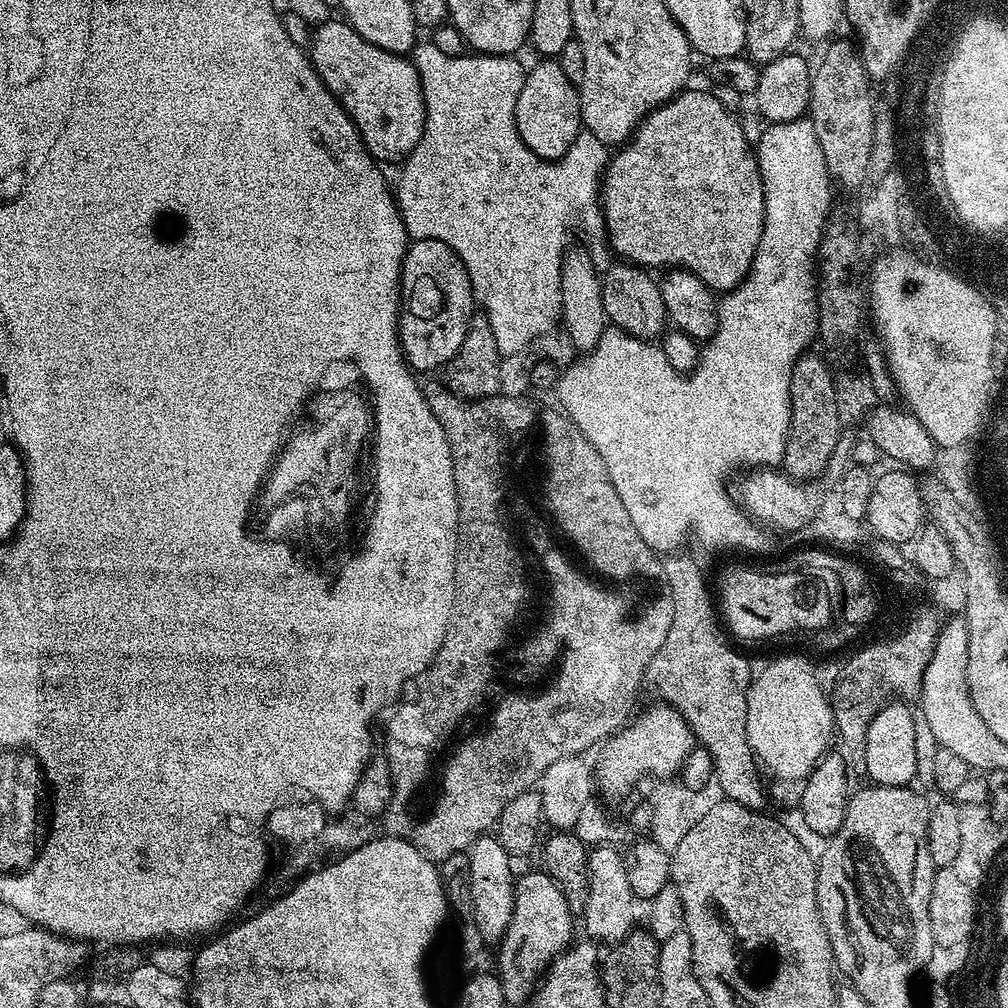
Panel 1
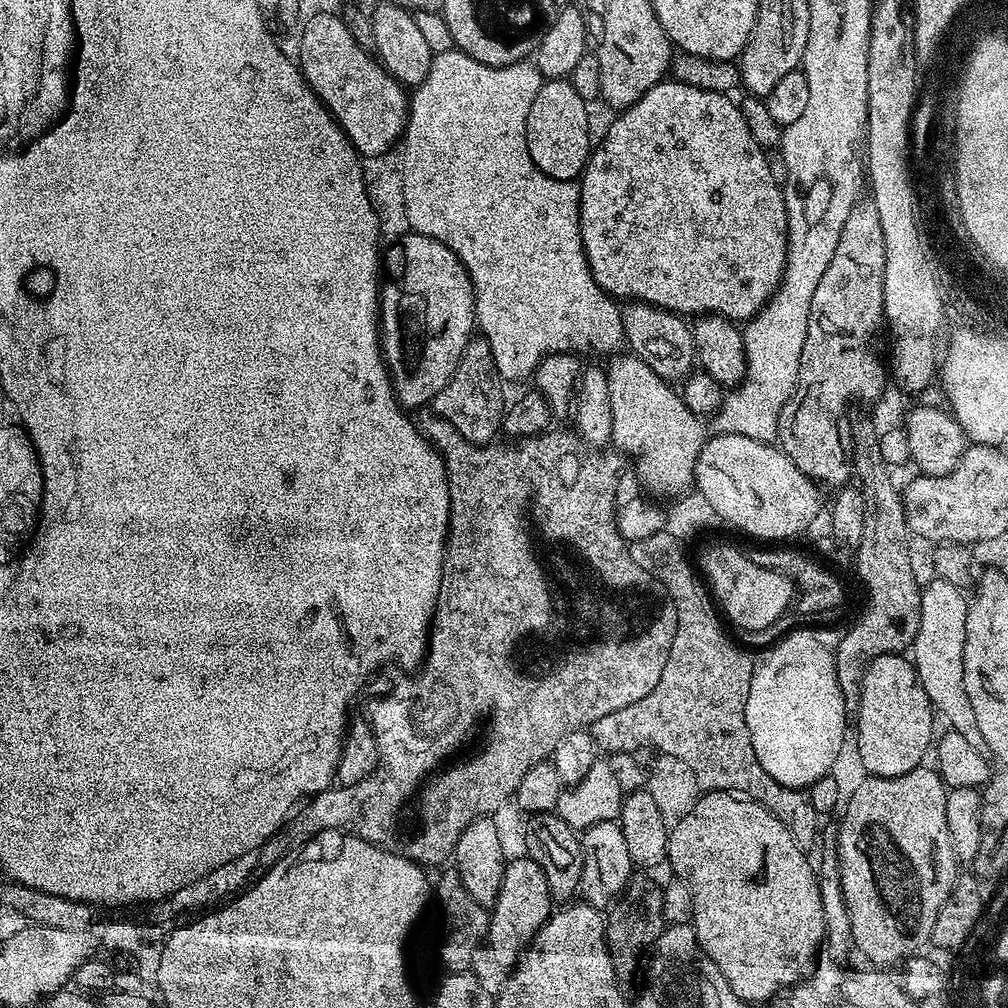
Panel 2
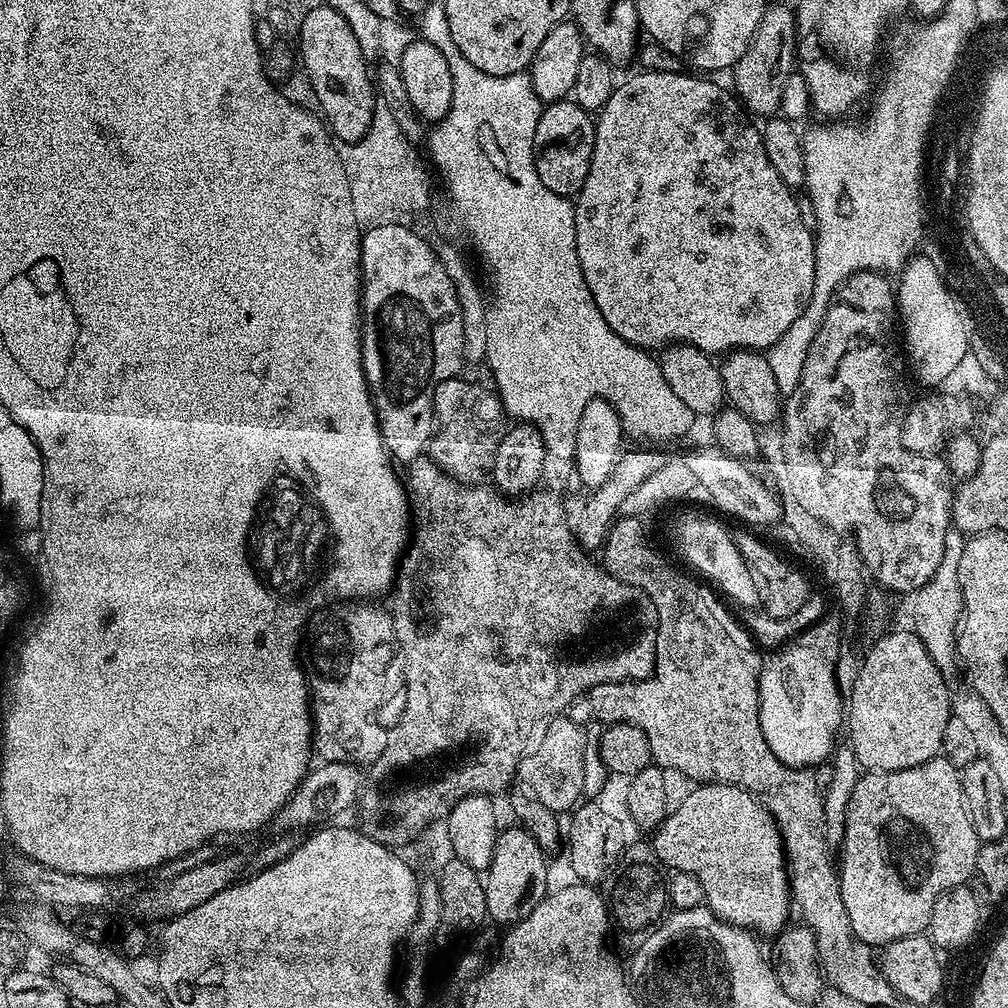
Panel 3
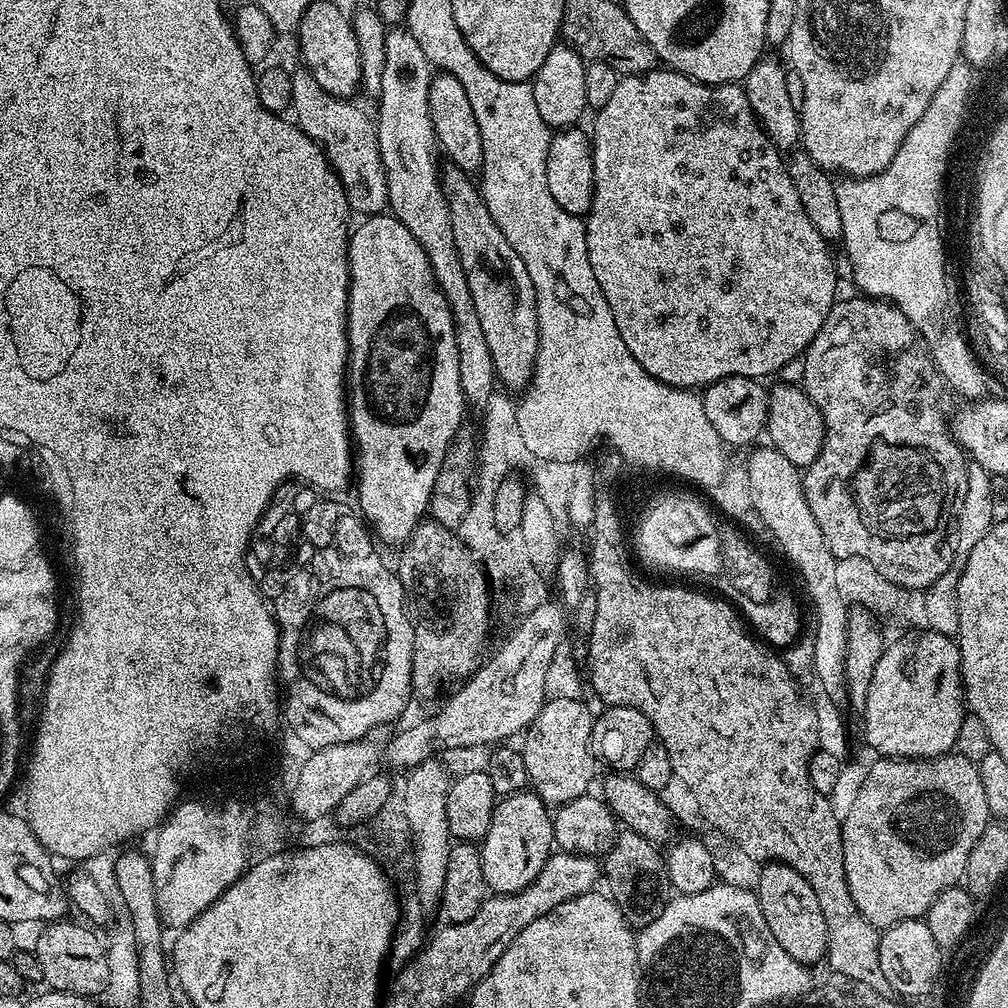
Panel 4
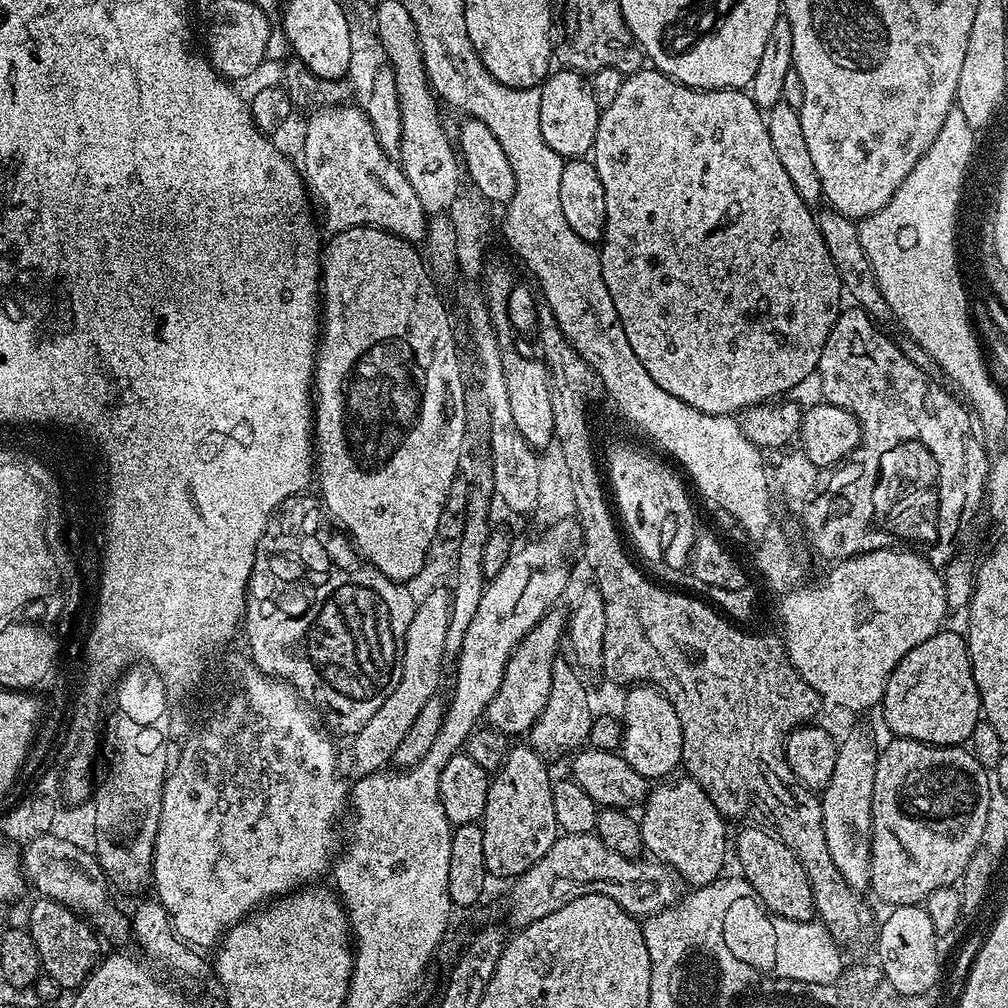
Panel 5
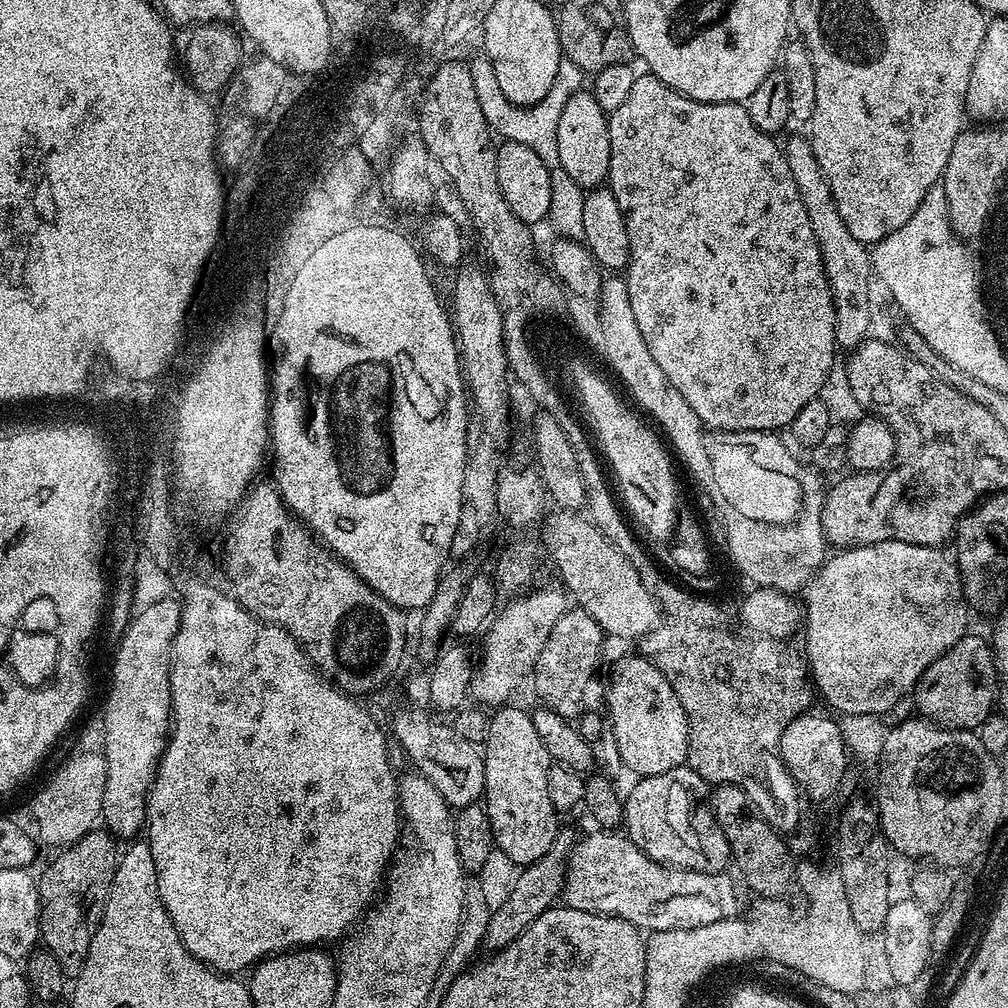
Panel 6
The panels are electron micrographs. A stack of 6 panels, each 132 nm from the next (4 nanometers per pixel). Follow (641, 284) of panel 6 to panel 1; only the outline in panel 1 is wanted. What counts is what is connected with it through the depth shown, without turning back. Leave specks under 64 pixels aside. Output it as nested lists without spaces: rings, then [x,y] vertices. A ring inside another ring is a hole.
[[[685,90],[679,92],[672,100],[668,100],[661,108],[655,108],[646,117],[632,134],[631,140],[627,141],[619,149],[620,152],[611,157],[607,168],[604,169],[602,177],[602,187],[600,190],[600,203],[604,213],[604,230],[606,240],[612,243],[612,248],[617,252],[621,261],[629,264],[639,264],[645,270],[675,270],[684,268],[687,272],[692,272],[706,286],[717,294],[731,292],[748,277],[748,272],[752,268],[752,259],[758,250],[758,242],[762,238],[764,229],[764,183],[760,177],[760,167],[756,161],[756,153],[753,145],[748,144],[748,136],[744,133],[742,125],[736,121],[737,117],[733,112],[726,109],[712,96],[711,91],[691,92]]]

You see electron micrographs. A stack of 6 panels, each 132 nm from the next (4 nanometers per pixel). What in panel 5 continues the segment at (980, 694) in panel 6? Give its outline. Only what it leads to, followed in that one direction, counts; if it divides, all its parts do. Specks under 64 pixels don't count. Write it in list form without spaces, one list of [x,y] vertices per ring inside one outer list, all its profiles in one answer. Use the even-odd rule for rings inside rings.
[[[948,631],[935,632],[926,638],[926,642],[922,642],[922,646],[914,646],[914,650],[910,650],[910,654],[906,654],[906,658],[902,658],[902,662],[898,662],[890,674],[882,701],[882,715],[893,737],[955,748],[967,745],[970,734],[974,734],[974,726],[982,718],[982,709],[972,673],[968,641],[961,633],[959,636],[956,632]]]

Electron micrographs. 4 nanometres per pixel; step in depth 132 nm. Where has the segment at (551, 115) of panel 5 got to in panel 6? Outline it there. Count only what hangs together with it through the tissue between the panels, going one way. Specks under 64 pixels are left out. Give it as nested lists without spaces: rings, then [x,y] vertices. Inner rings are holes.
[[[581,90],[573,94],[566,102],[566,106],[562,106],[562,115],[558,117],[558,162],[562,170],[566,170],[566,174],[570,174],[570,178],[574,182],[578,182],[581,188],[591,190],[601,187],[608,179],[608,171],[610,170],[610,134],[608,133],[609,113],[602,110],[602,106],[598,106],[598,102],[591,94],[591,91]]]

